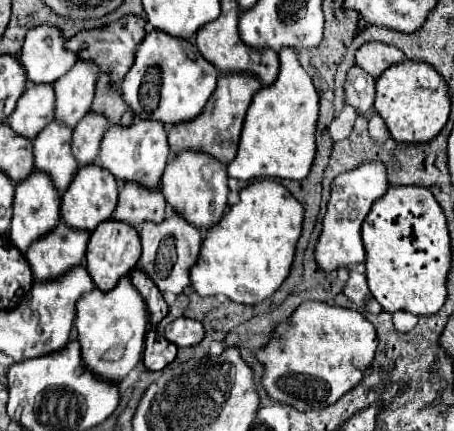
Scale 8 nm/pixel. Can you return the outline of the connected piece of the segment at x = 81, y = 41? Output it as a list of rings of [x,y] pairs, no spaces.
[[[124,16],[108,26],[78,32],[76,36],[72,36],[66,42],[66,48],[76,52],[82,60],[96,62],[102,72],[110,72],[112,84],[118,84],[118,82],[122,82],[122,78],[126,76],[130,66],[134,64],[134,54],[136,54],[138,46],[142,44],[144,36],[146,36],[146,20],[142,16]]]

